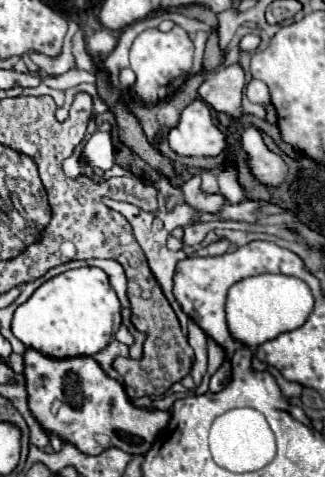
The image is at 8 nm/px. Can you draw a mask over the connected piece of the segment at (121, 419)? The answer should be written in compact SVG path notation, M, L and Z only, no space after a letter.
M30 348L24 354L24 378L30 412L42 428L76 444L88 454L100 454L112 446L122 448L128 454L146 454L156 434L170 420L170 412L166 410L142 412L134 406L128 400L124 386L104 374L100 364L92 358L56 360Z

